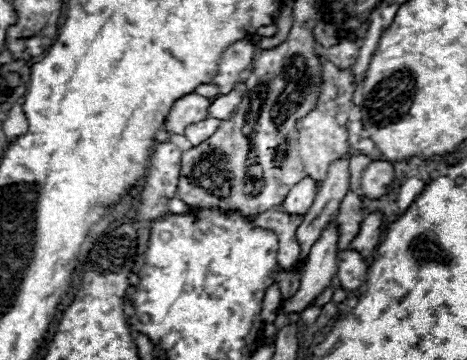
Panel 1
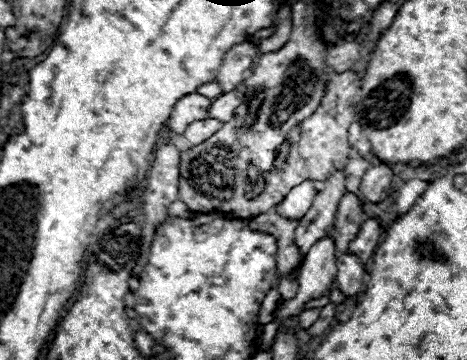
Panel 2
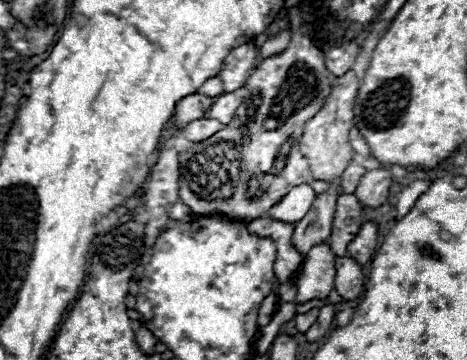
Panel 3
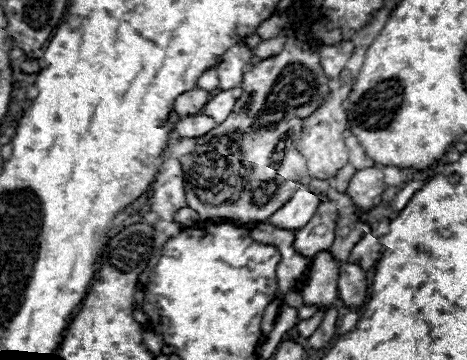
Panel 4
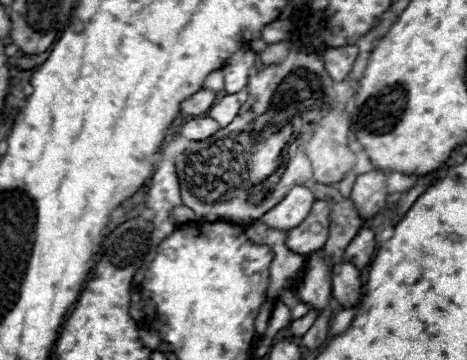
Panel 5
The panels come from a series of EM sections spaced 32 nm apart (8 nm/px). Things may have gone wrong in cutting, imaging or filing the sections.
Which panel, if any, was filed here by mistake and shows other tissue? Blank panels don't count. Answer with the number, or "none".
none

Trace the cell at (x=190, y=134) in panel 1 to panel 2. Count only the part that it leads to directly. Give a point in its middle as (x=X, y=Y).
(x=198, y=132)

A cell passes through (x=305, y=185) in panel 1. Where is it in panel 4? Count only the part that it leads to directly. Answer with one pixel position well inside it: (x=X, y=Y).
(x=301, y=209)

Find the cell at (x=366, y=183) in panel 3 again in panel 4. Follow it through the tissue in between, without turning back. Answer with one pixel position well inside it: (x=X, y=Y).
(x=366, y=189)

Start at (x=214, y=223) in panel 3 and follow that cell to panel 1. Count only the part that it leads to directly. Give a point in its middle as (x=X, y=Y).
(x=200, y=297)

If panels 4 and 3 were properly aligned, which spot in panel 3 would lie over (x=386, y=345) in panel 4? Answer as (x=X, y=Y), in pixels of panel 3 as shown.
(x=381, y=342)

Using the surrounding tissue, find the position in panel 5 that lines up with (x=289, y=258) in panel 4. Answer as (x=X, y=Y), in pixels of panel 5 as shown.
(x=284, y=255)

